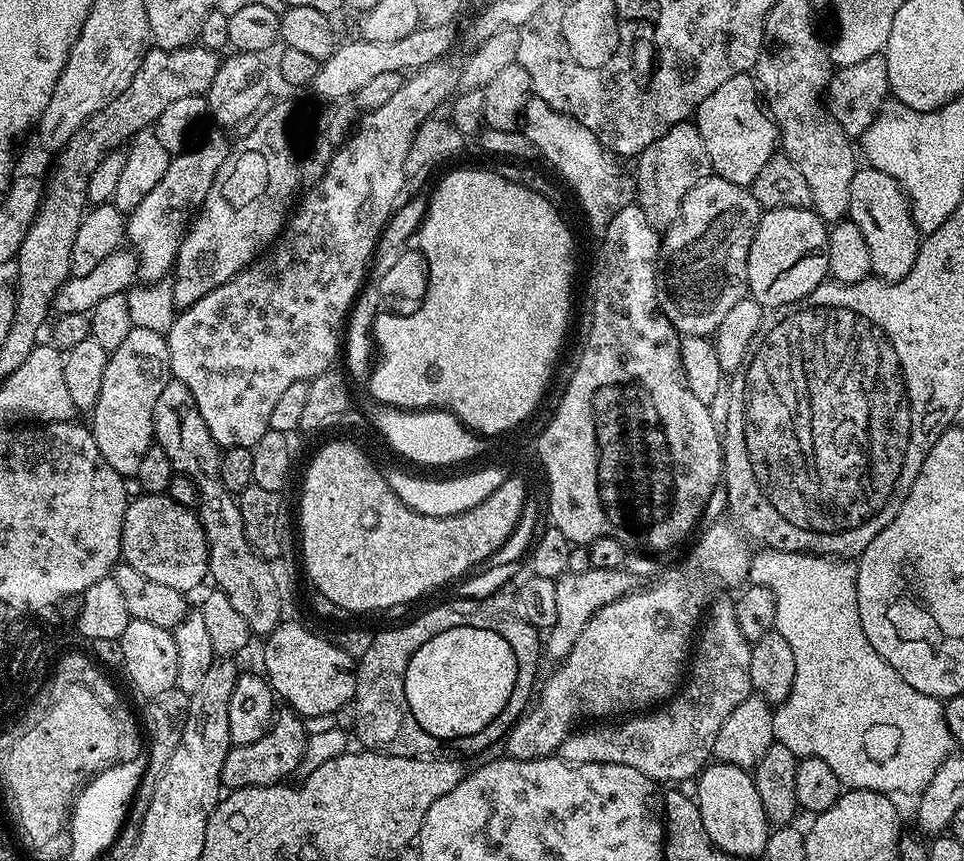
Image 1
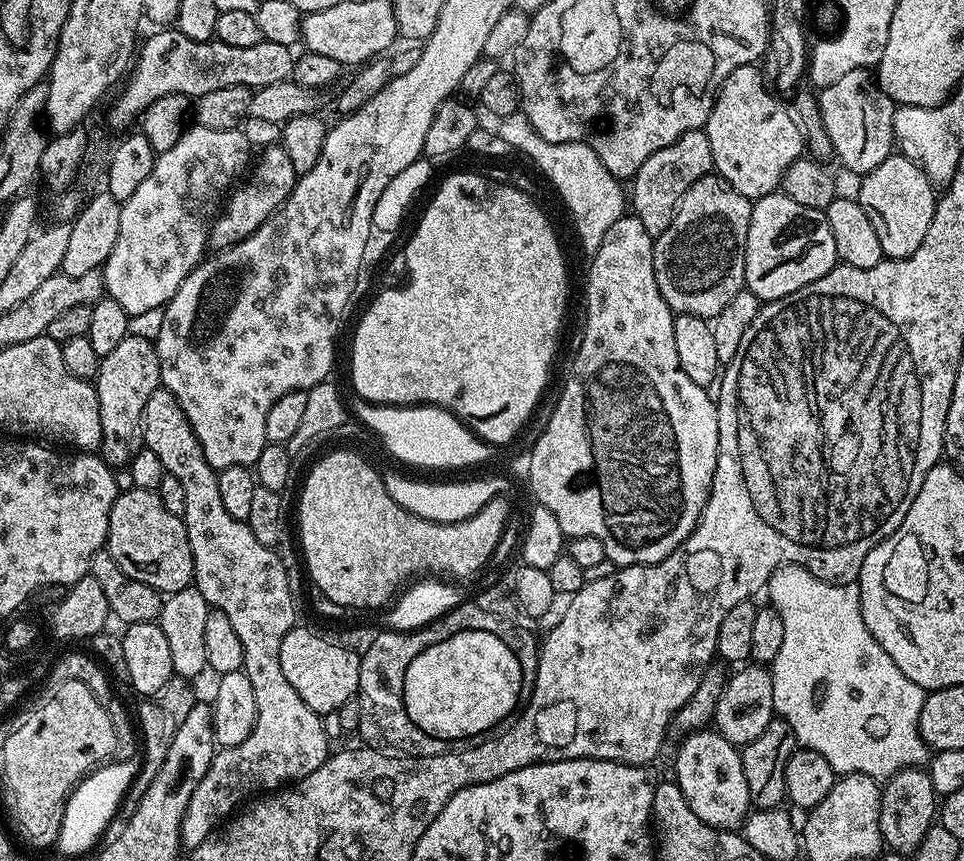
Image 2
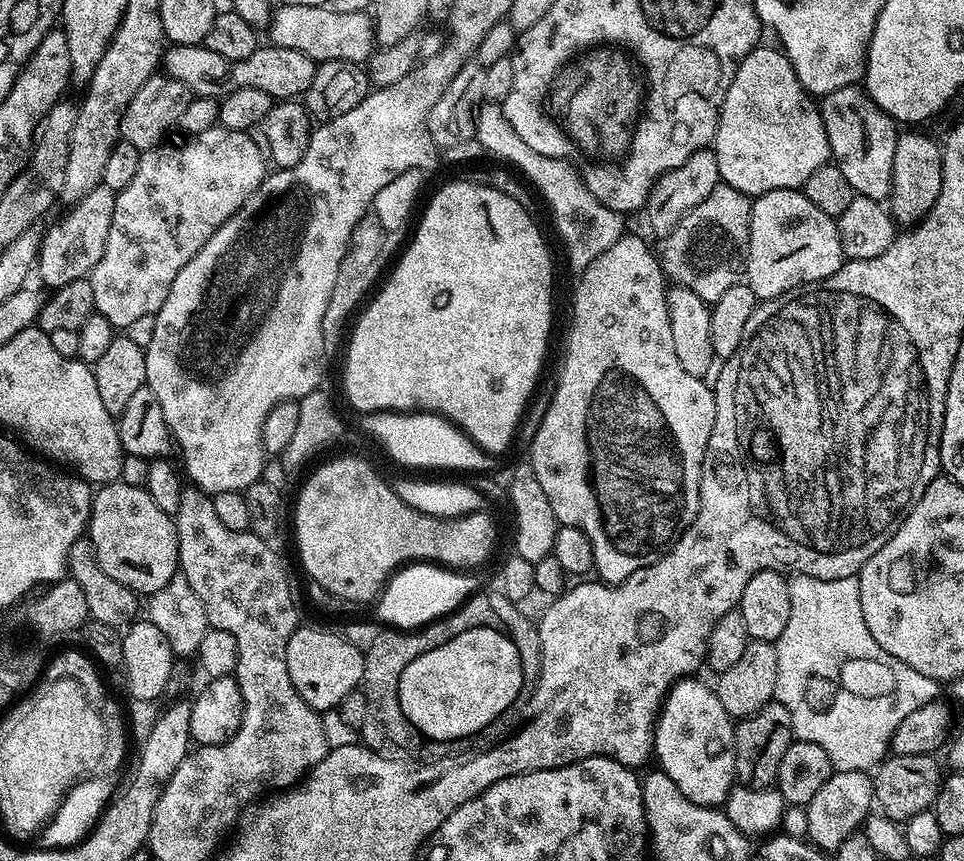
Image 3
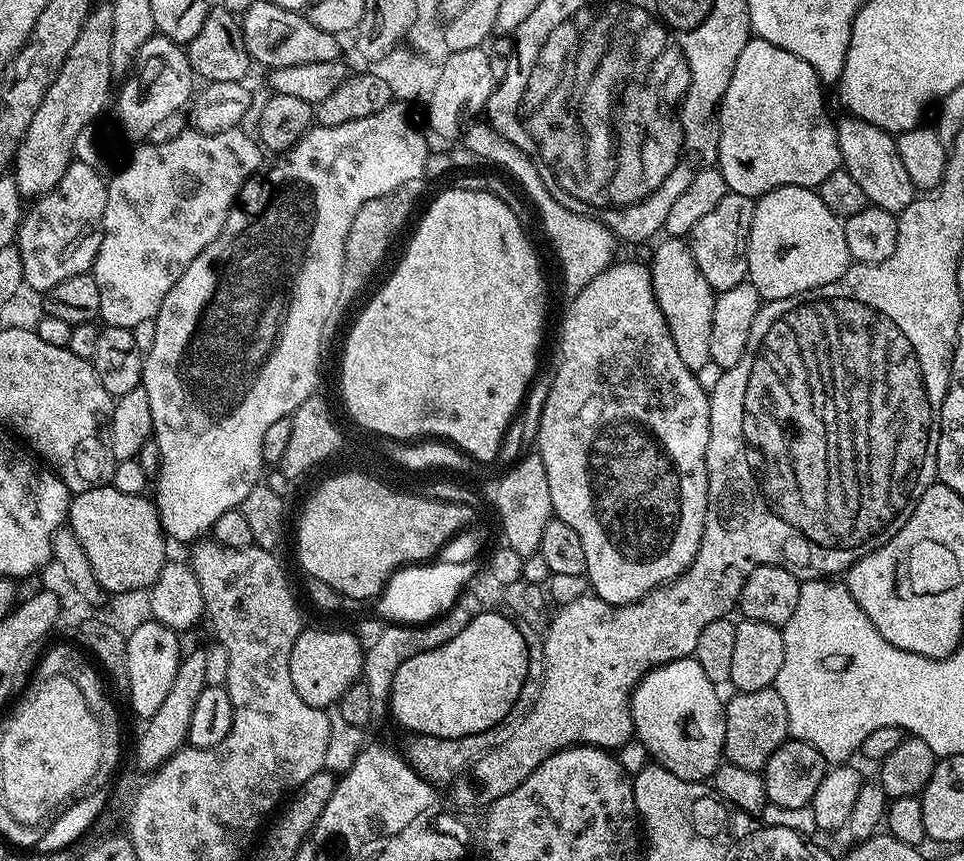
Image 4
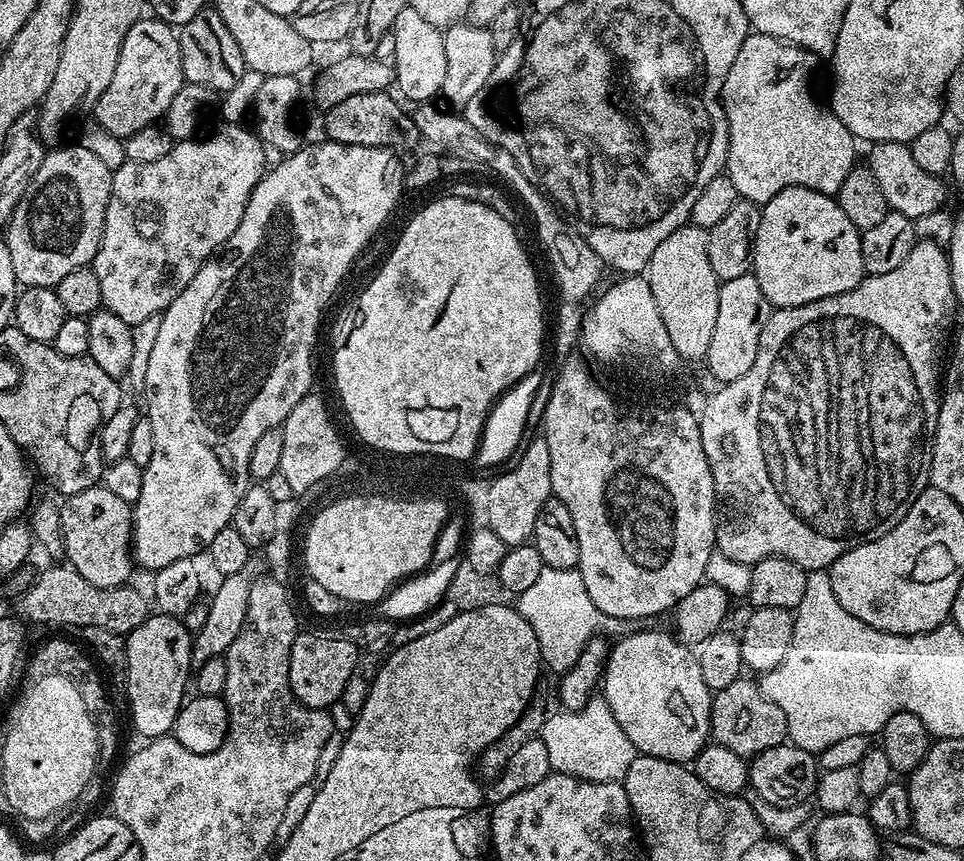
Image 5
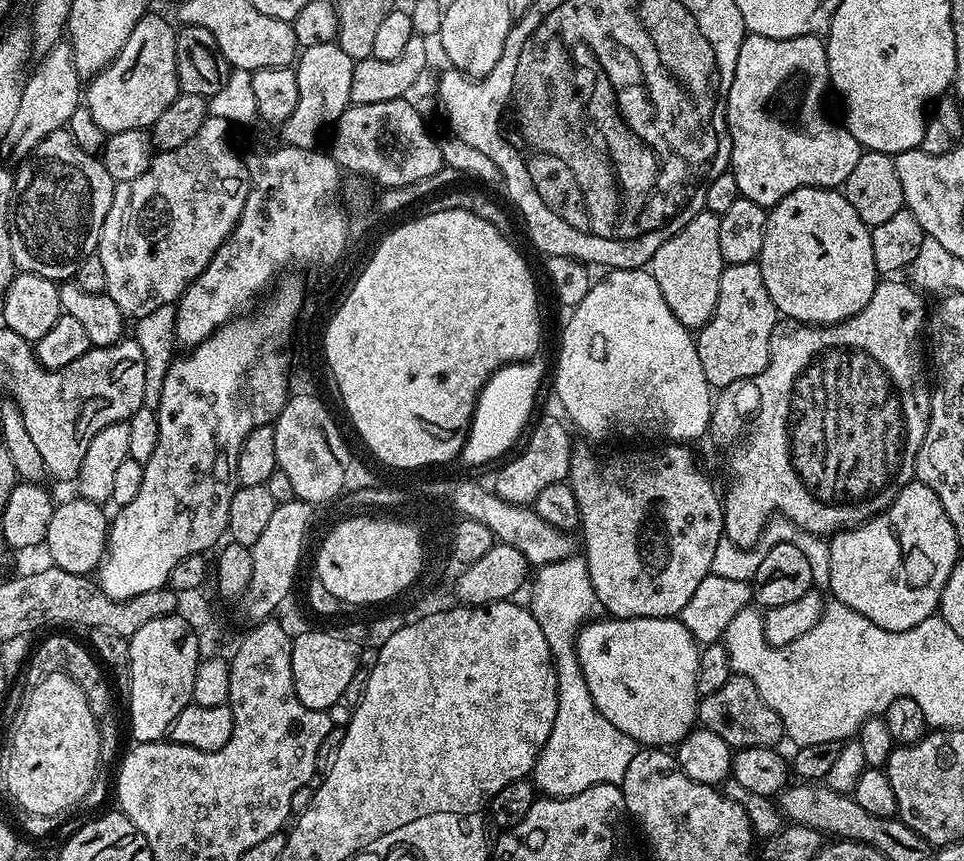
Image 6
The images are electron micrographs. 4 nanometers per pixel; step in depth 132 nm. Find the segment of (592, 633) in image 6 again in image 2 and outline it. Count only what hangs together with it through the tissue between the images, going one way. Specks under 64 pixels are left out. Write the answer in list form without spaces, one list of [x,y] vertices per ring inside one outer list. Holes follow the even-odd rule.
[[[715,730],[689,732],[681,740],[684,741],[676,752],[674,782],[682,790],[690,810],[715,828],[739,829],[750,811],[750,790],[746,790],[746,774],[742,774],[741,749]]]

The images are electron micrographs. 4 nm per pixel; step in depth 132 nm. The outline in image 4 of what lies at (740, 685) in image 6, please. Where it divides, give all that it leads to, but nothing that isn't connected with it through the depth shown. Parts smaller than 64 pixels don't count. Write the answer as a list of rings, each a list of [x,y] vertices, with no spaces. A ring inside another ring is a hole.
[[[775,687],[732,694],[732,697],[727,697],[724,717],[726,718],[724,760],[734,766],[743,766],[745,770],[755,772],[763,770],[770,754],[774,754],[774,750],[778,750],[778,746],[782,746],[785,740],[789,739],[786,702],[782,702]]]

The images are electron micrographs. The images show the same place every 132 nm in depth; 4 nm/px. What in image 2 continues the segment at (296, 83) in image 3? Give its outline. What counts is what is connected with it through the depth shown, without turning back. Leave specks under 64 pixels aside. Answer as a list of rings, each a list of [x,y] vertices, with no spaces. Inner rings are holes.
[[[156,30],[156,33],[145,44],[143,41],[139,47],[134,67],[127,77],[128,85],[125,86],[124,93],[117,98],[108,120],[116,128],[131,129],[143,116],[144,111],[158,98],[166,98],[166,94],[198,98],[202,94],[210,94],[210,90],[222,90],[222,86],[231,84],[245,84],[253,90],[262,86],[274,86],[274,82],[282,82],[291,77],[293,59],[292,48],[278,46],[278,42],[265,39],[260,40],[258,46],[235,48],[226,46],[215,38],[195,40],[186,38],[186,34],[175,30]]]

